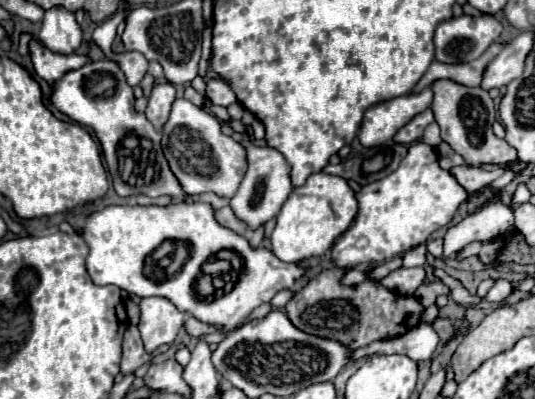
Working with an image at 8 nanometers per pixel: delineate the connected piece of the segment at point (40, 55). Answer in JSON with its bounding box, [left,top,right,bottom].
[30,41,92,83]

